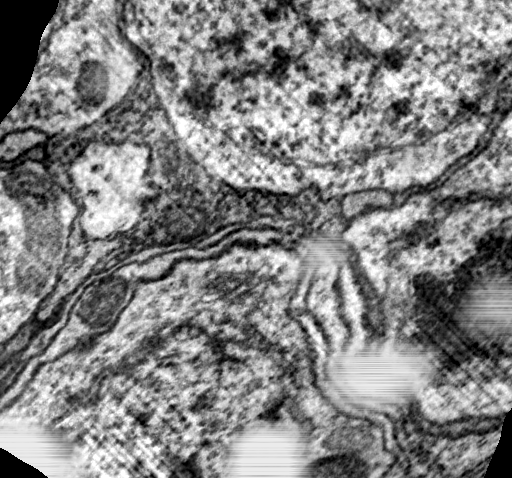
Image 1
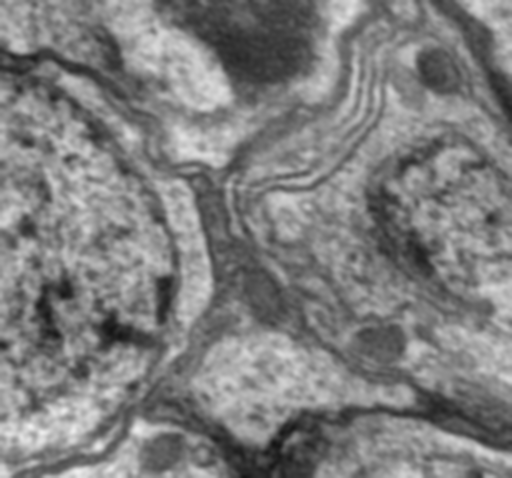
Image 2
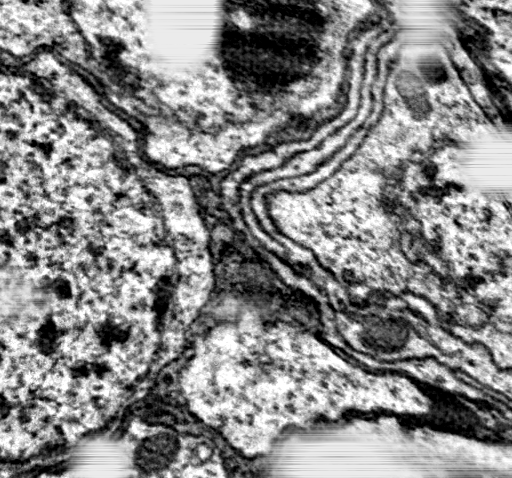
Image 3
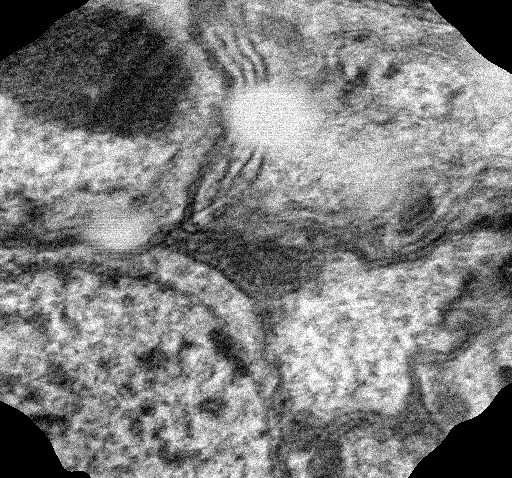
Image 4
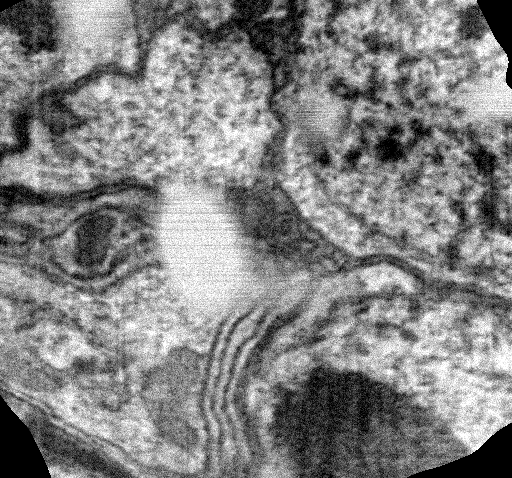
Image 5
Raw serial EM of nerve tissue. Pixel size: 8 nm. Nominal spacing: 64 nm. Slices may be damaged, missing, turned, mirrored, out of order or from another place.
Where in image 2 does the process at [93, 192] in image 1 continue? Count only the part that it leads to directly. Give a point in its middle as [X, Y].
[242, 378]

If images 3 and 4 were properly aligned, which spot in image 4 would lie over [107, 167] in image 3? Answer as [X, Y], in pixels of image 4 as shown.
[98, 288]

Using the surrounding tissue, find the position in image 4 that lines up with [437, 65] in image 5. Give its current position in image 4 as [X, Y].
[128, 455]

